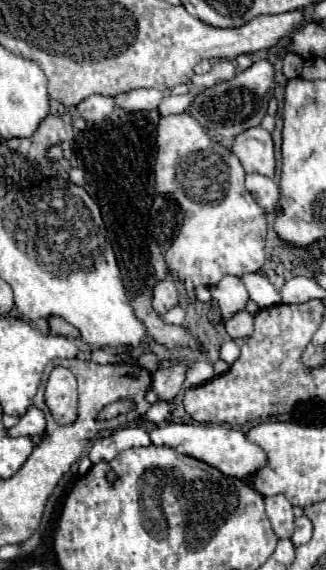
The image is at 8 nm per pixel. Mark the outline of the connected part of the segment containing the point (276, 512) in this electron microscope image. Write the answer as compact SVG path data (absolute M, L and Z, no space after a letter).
M273 495L265 499L265 511L279 539L289 539L293 535L293 507L283 495Z

